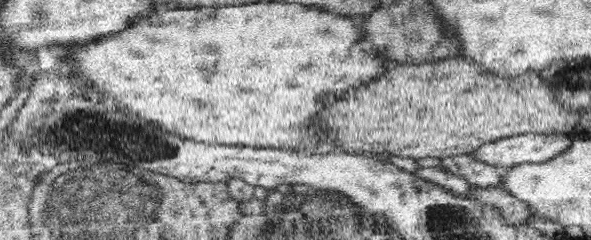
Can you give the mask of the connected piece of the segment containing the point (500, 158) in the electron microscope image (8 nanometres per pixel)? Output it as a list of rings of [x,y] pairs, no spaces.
[[[523,134],[481,146],[471,153],[475,160],[506,170],[527,163],[543,163],[569,149],[573,143],[565,134]]]

